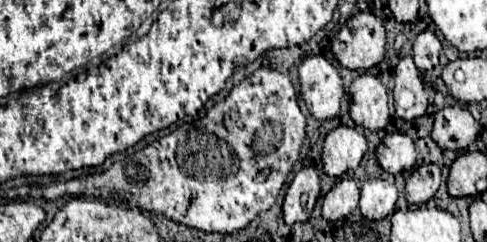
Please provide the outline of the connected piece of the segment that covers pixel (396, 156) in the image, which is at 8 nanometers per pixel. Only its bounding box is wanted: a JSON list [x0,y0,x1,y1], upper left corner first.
[376,133,416,173]

